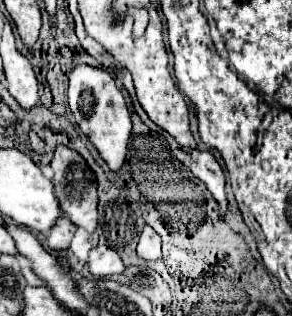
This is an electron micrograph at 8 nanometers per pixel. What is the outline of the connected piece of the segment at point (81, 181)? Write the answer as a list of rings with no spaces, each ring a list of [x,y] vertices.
[[[57,146],[55,156],[51,160],[51,168],[55,172],[53,184],[55,184],[55,194],[61,202],[63,212],[71,218],[75,226],[85,228],[87,232],[93,232],[97,228],[97,180],[87,162],[71,148],[67,146]]]

